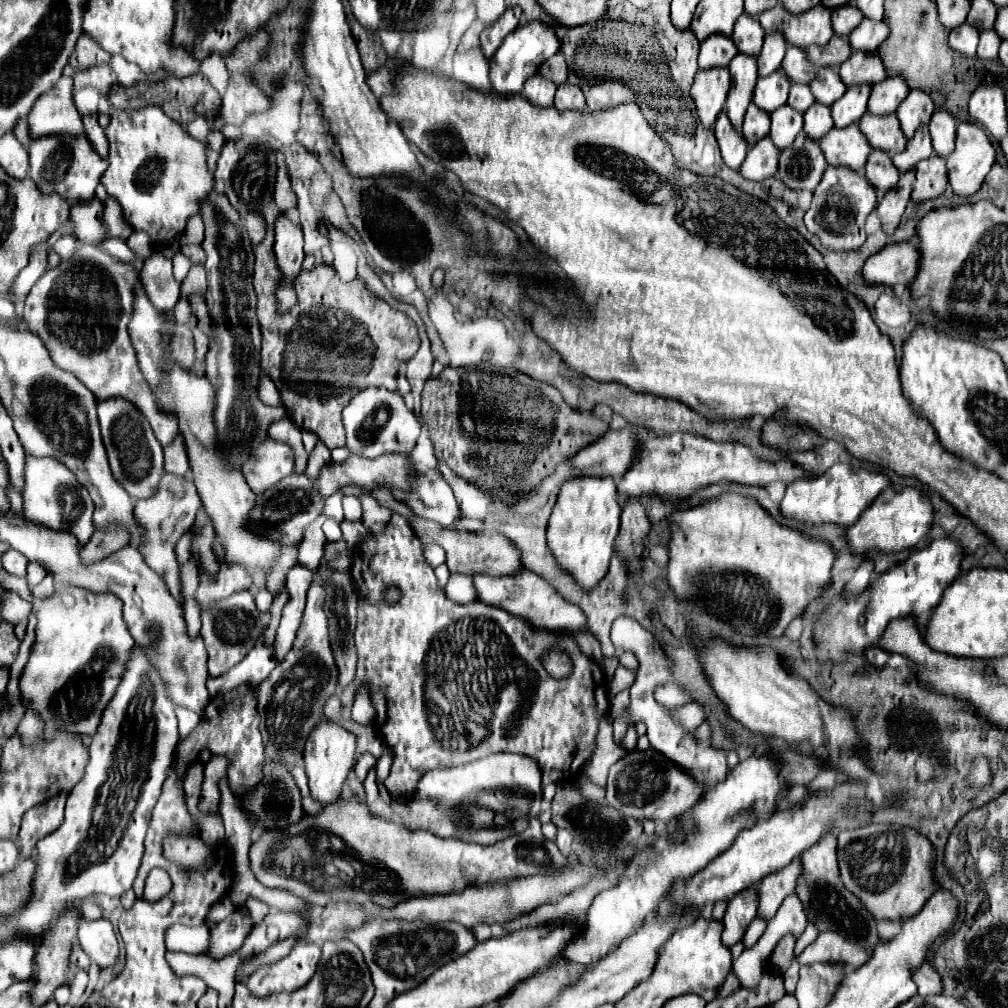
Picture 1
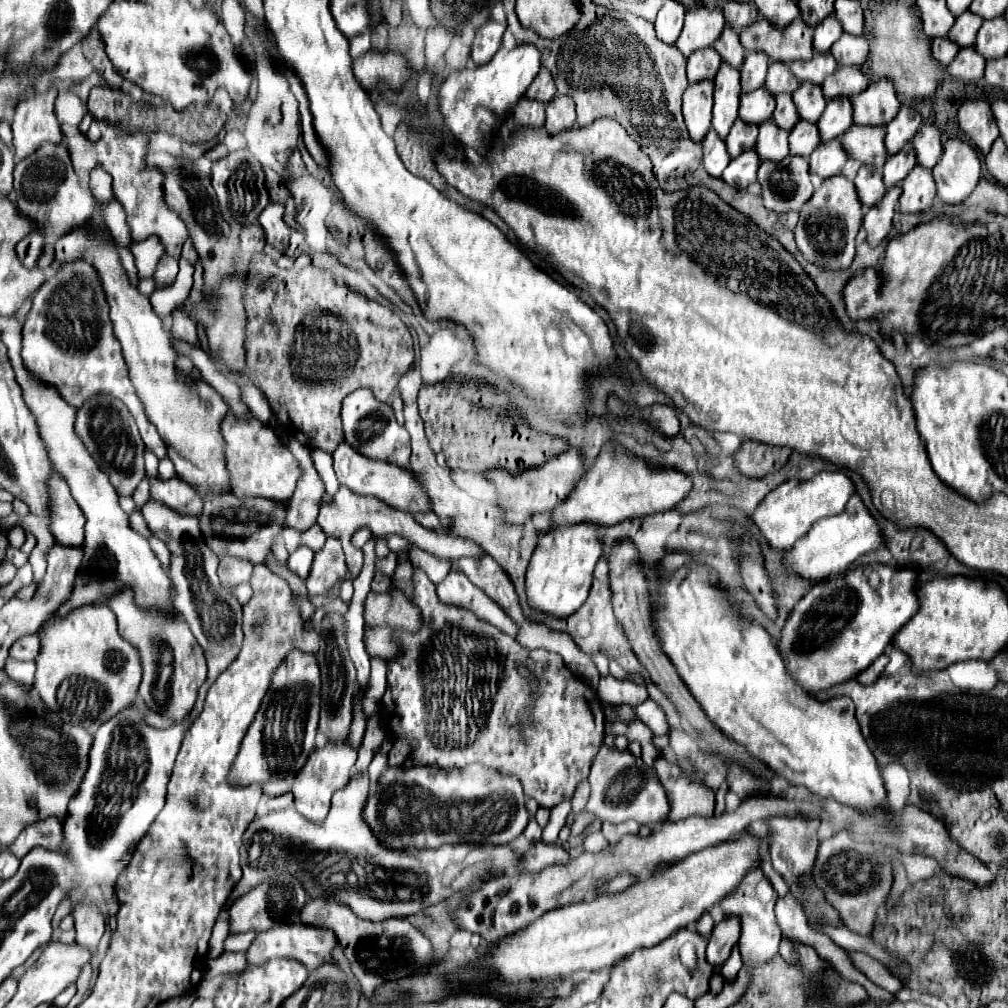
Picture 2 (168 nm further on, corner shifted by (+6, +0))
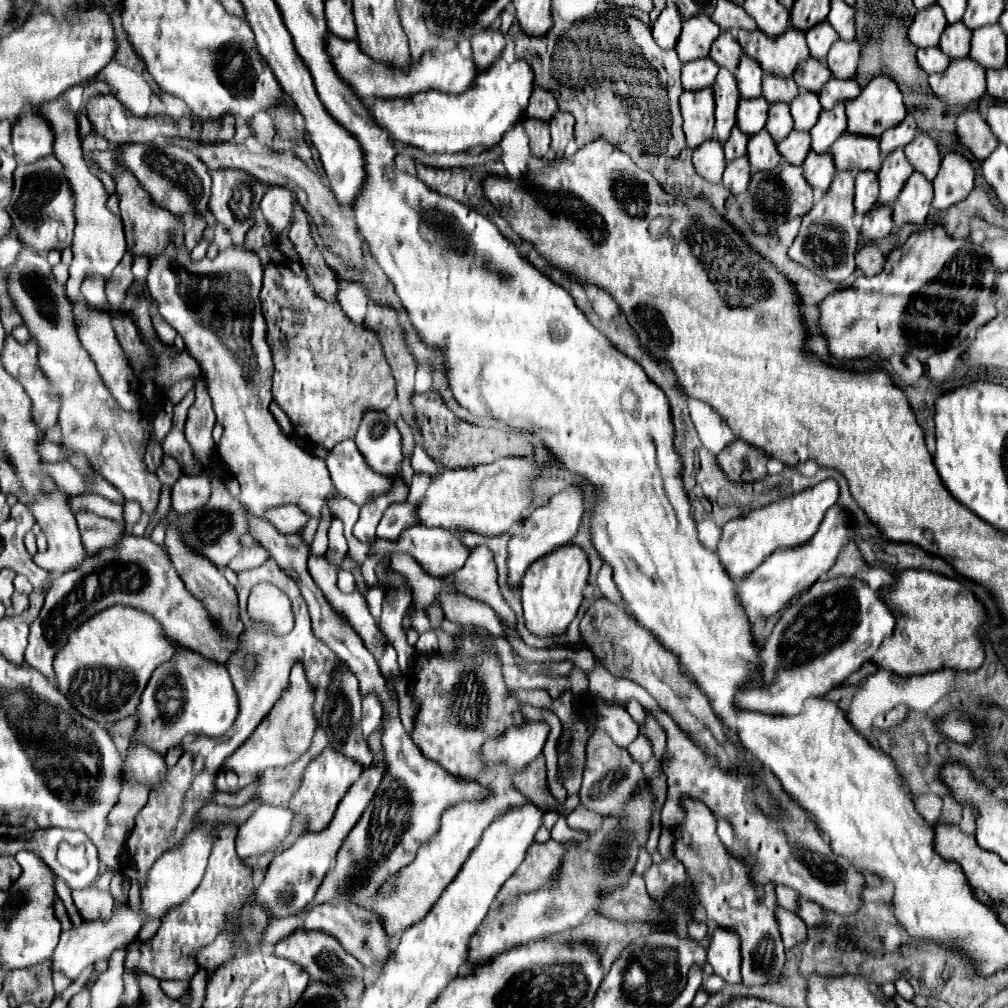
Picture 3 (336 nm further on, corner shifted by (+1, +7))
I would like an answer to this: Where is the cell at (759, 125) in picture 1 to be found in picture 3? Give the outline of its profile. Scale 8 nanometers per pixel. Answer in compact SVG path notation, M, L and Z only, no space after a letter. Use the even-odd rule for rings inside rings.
M737 126L731 130L731 136L725 142L725 146L723 146L727 162L731 162L731 160L735 160L735 158L739 158L743 154L747 154L747 140L749 140L749 136L743 136L743 132L739 132Z

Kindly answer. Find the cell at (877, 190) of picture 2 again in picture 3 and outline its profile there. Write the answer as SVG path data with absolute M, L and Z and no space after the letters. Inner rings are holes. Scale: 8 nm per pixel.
M855 172L855 212L865 214L879 198L879 180L875 172Z

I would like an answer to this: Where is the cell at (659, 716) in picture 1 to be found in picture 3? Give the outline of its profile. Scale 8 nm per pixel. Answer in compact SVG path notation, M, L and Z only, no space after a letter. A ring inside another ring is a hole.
M683 800L683 824L675 830L673 856L685 864L695 886L695 896L707 910L707 918L717 926L739 934L743 984L761 986L777 980L785 964L785 946L779 936L779 922L775 920L775 908L779 906L775 884L759 886L747 880L747 864L735 860L735 856L721 844L715 832L715 816L703 802Z

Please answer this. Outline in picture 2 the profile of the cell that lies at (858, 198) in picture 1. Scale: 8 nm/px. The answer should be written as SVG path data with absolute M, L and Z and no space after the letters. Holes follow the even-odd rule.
M846 177L824 179L820 189L814 191L806 207L800 211L796 225L796 245L800 253L814 265L830 271L848 269L854 259L854 239L862 225L862 205L856 195L856 187Z

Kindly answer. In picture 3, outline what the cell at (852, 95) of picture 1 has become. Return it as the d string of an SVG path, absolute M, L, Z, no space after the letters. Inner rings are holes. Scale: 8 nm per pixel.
M839 102L831 110L823 110L819 114L817 124L809 130L811 132L811 150L813 152L827 152L829 146L845 132L847 128L847 114L845 114L845 104Z

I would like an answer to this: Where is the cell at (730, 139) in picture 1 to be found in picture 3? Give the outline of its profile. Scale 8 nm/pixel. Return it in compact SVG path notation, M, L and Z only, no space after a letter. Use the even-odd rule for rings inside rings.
M707 140L693 152L695 170L709 182L721 182L723 170L727 166L723 156L723 144L719 140Z

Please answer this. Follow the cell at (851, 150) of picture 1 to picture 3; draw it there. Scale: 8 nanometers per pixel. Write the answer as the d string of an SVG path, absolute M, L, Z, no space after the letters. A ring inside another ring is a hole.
M809 152L803 162L803 168L805 168L807 182L815 190L815 200L819 200L823 196L823 192L829 188L837 168L835 168L835 164L831 164L831 156L827 152L823 156L819 156L817 152Z

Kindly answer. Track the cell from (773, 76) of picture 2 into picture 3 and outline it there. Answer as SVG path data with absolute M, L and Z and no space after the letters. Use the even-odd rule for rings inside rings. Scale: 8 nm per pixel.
M763 76L763 96L769 104L791 102L799 94L795 80L779 80L779 76Z

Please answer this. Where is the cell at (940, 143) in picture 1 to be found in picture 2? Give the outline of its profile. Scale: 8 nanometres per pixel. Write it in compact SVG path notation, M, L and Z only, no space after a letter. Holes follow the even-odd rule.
M922 125L912 139L918 165L932 169L942 155L942 131L934 125Z

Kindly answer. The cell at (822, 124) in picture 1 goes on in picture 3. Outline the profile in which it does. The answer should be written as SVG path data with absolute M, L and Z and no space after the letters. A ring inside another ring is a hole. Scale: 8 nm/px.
M791 132L785 140L781 140L777 144L781 156L789 162L789 164L803 164L805 156L811 150L811 136L809 132Z

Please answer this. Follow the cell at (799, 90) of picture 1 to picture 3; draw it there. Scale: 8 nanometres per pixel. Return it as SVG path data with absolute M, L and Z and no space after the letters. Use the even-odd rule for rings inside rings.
M771 104L771 108L769 108L769 120L767 120L765 128L769 130L769 134L773 136L775 142L787 138L789 132L793 130L789 106L787 104Z

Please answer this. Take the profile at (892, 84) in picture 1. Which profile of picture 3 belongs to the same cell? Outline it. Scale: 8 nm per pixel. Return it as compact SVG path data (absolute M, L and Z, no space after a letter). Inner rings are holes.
M877 76L873 78L855 100L845 102L847 108L847 130L863 136L875 136L879 138L887 128L897 126L905 118L905 104L901 90L897 88L897 82L889 76Z

